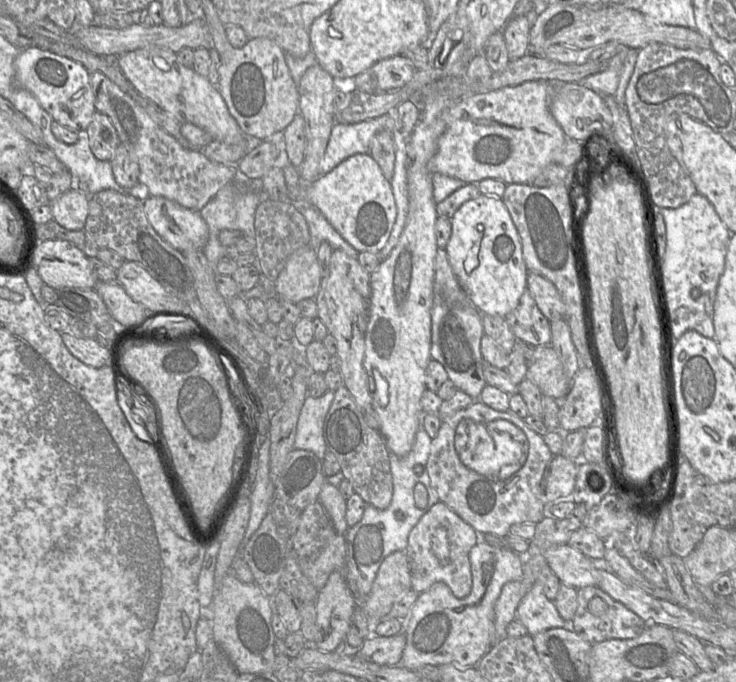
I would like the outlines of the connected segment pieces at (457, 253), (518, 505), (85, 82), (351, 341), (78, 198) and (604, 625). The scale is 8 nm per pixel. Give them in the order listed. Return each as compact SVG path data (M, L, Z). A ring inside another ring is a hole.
M480 194L463 203L451 218L451 236L445 248L449 263L470 303L482 314L506 317L519 304L527 287L528 269L521 240L502 198Z
M475 400L469 407L458 410L449 418L444 418L441 422L440 429L435 438L431 441L430 453L426 468L429 474L432 487L437 491L441 502L452 509L461 519L480 533L490 533L498 537L504 537L510 533L510 527L515 524L537 524L546 515L549 515L549 507L551 504L544 505L540 500L540 482L544 470L553 454L544 442L541 435L531 430L516 414L508 411L496 411L479 400Z
M27 47L14 60L15 84L34 95L53 121L76 133L84 133L95 113L90 72L79 62L39 47Z
M334 249L331 253L329 274L322 278L320 289L315 297L318 317L336 340L336 354L340 358L340 373L344 386L351 393L361 409L372 408L369 393L368 375L363 367L365 353L365 332L370 307L370 274L345 252Z
M74 188L49 203L53 219L71 231L84 230L89 212L89 196Z
M587 586L577 589L578 608L573 618L574 632L591 645L609 639L633 639L641 635L648 625L634 612L626 608L620 602L597 586ZM595 598L603 600L607 605L607 611L601 616L594 616L588 610L589 602Z

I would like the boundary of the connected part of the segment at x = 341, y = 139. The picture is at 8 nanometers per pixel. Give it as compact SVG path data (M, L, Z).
M387 113L359 123L335 123L320 162L320 176L329 173L342 161L355 154L369 154L373 137L381 131L389 131L393 135L397 167L406 164L409 137L398 131L395 115Z

